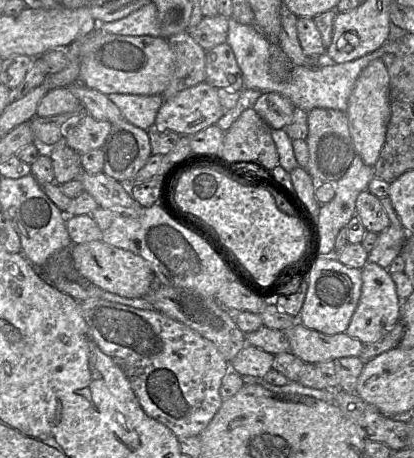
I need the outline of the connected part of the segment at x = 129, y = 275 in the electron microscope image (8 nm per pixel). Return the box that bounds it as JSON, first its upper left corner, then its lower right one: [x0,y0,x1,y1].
[71,241,158,298]

